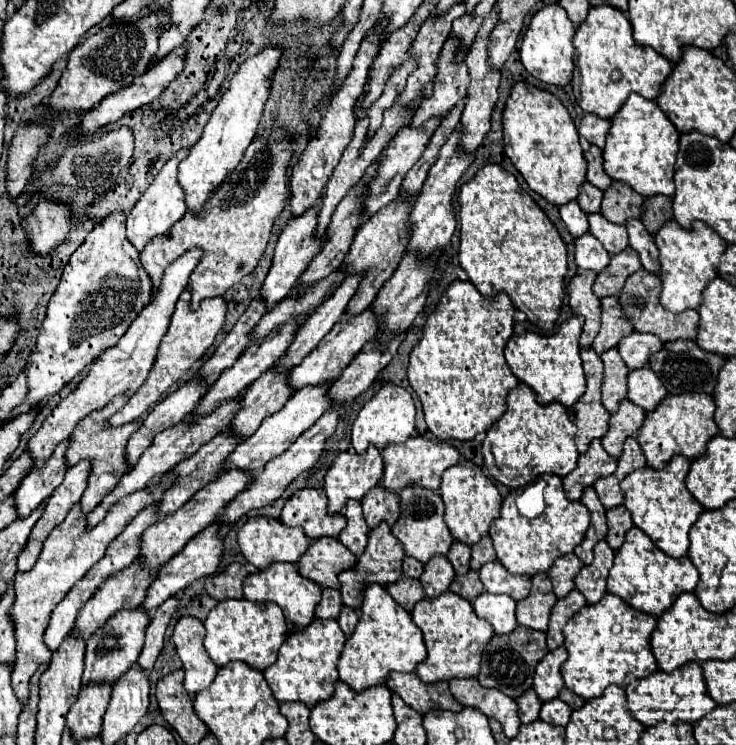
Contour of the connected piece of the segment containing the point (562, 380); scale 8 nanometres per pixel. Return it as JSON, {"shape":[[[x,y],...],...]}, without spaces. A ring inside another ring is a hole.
{"shape":[[[573,315],[551,333],[527,331],[521,335],[513,335],[505,345],[505,359],[513,375],[519,381],[527,383],[537,393],[537,399],[541,399],[541,403],[559,401],[561,405],[571,407],[585,393],[585,375],[579,357],[581,327],[583,319],[579,315]]]}

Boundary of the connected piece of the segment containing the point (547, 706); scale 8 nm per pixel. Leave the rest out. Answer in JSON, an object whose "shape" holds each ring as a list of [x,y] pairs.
{"shape":[[[561,699],[545,701],[541,707],[541,719],[547,723],[553,723],[553,725],[565,727],[569,723],[569,715],[571,715],[571,707]]]}

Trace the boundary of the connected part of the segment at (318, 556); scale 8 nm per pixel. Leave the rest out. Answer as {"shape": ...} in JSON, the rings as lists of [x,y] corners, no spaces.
{"shape":[[[321,537],[311,541],[305,555],[297,561],[297,569],[303,577],[319,583],[321,587],[337,587],[337,575],[343,569],[353,567],[357,557],[335,537]]]}

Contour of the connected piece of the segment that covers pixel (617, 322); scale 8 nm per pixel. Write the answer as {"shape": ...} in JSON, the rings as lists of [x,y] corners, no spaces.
{"shape":[[[601,297],[601,329],[593,341],[593,351],[597,355],[613,349],[625,335],[629,335],[633,327],[627,323],[623,313],[619,311],[615,297]]]}

